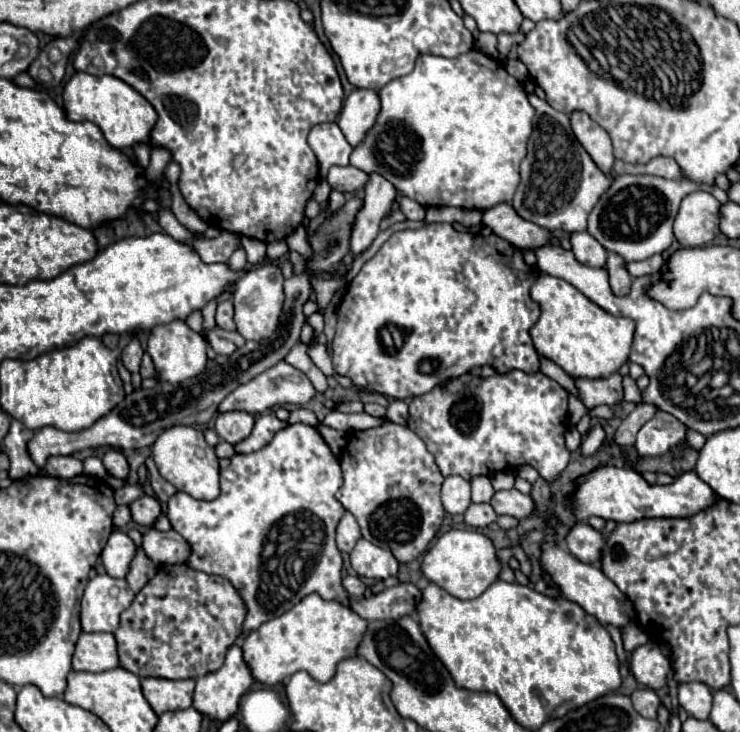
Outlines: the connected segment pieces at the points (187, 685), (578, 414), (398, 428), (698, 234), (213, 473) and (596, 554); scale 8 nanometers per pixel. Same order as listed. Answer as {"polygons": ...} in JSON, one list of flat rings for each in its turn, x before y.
{"polygons":[[[144,677,142,691,156,715,166,711,178,711,192,705,194,679,162,679,162,677]],[[568,394,568,416,570,423,576,425,577,422,588,412,582,401,571,394]],[[398,423,356,431,348,439,340,465,344,485,338,489,336,499,356,517,362,537,390,551,400,563,416,559,436,537,444,519,440,503,444,477,424,441]],[[706,191,690,193,676,217,674,233,682,247,702,247,720,235,720,201]],[[176,425,160,433,156,443,152,445,152,459,160,471,160,475,170,481,178,491,184,491,192,495,194,499,216,499,220,495,220,465,218,457,214,453,214,447,210,447,204,441,204,435,188,425]],[[576,523,566,537,570,553,582,563,598,563,602,559,602,551,606,539,600,531,592,529,588,523]]]}

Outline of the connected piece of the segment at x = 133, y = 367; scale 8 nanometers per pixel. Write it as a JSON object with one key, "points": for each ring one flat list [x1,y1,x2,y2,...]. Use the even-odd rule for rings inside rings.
{"points":[[134,337,124,349,122,349,122,363,130,373,138,373,140,369,140,361,142,361,142,347,138,343,138,339]]}

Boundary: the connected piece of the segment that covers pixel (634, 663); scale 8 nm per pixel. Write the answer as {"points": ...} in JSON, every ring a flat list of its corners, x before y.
{"points":[[646,643,630,653,630,669,640,683,656,691,666,685,670,663,656,643]]}

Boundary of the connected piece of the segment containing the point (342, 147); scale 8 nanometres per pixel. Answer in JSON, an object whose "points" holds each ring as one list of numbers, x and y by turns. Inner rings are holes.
{"points":[[336,123,314,125,308,135,308,145,318,159,320,175,326,173,332,165,348,165,352,147,348,145,348,141,344,141,344,135,340,133,340,127]]}

